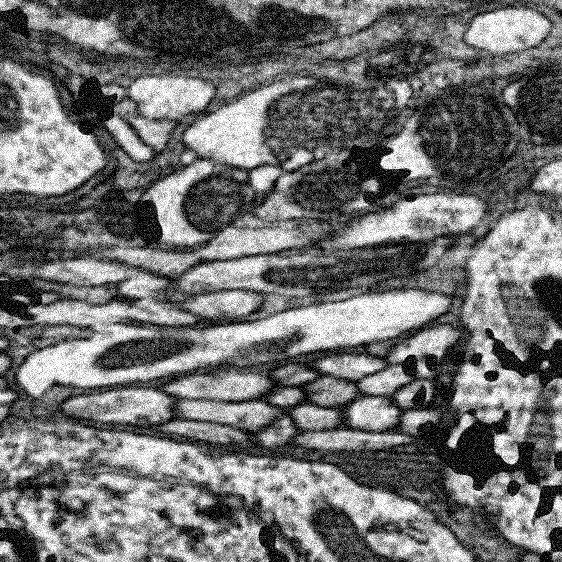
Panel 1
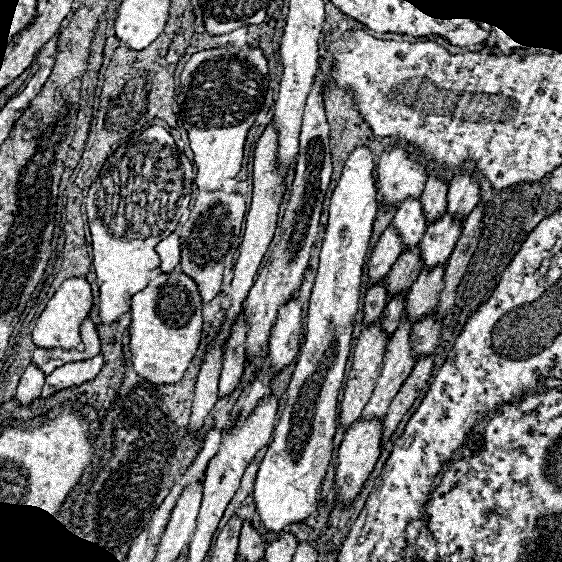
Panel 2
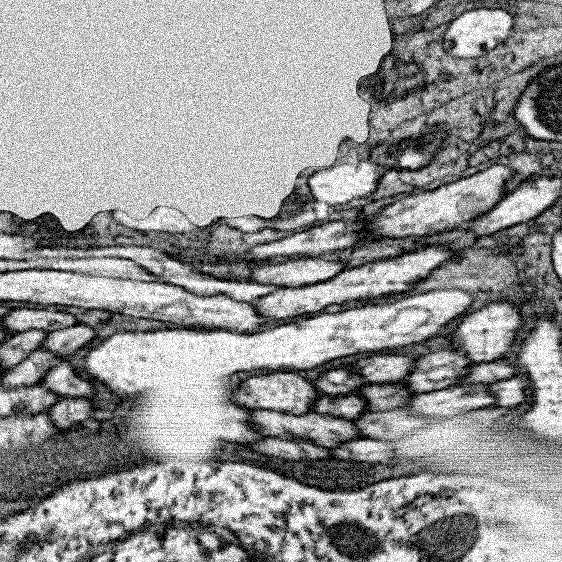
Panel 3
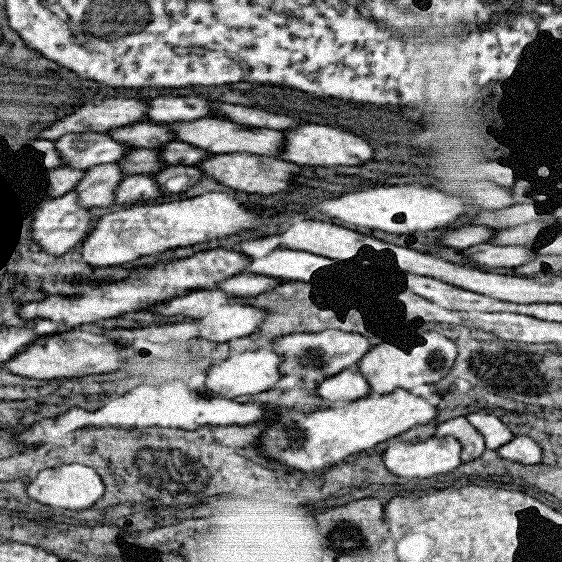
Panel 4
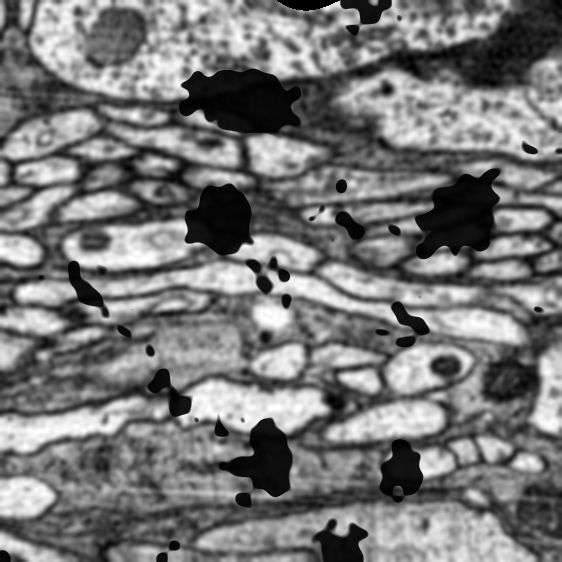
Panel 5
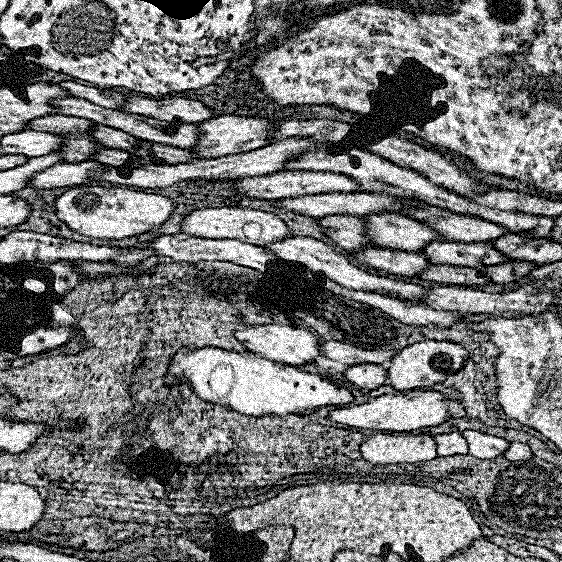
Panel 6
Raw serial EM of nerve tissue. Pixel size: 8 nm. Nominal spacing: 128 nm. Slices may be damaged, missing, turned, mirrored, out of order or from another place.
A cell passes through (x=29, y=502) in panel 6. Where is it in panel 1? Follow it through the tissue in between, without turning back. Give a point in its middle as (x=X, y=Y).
(x=513, y=29)

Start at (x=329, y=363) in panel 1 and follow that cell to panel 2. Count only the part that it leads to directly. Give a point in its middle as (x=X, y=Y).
(x=388, y=247)

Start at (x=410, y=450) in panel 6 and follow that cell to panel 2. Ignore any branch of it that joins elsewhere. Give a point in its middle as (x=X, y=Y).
(x=58, y=325)

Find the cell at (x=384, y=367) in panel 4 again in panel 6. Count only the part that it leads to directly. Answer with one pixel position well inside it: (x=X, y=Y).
(x=424, y=364)

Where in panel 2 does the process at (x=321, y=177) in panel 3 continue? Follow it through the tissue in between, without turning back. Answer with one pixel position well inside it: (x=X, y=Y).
(x=221, y=90)

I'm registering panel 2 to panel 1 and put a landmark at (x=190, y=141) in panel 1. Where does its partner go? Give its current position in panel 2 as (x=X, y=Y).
(x=111, y=300)

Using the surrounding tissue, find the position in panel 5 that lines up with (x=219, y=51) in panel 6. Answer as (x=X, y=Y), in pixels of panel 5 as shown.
(x=241, y=56)

